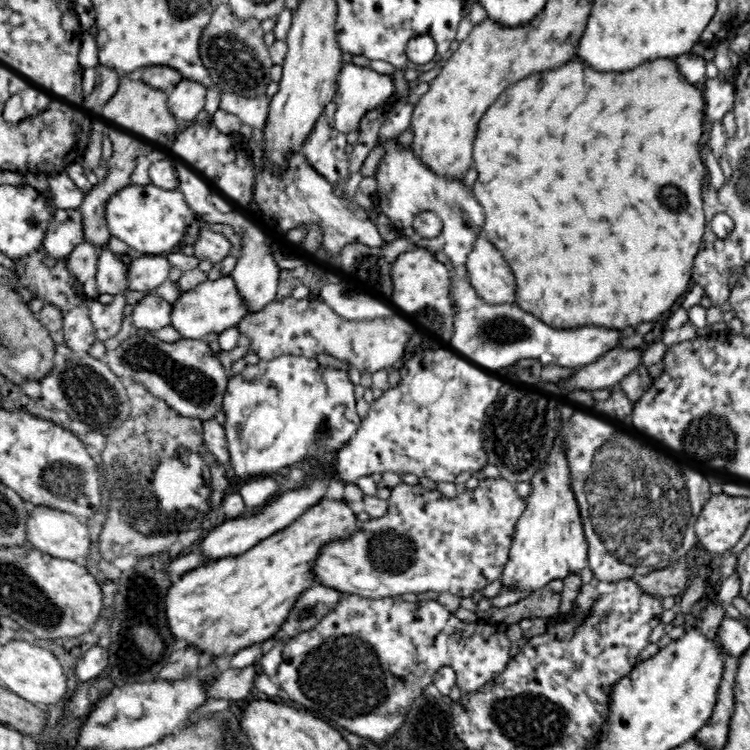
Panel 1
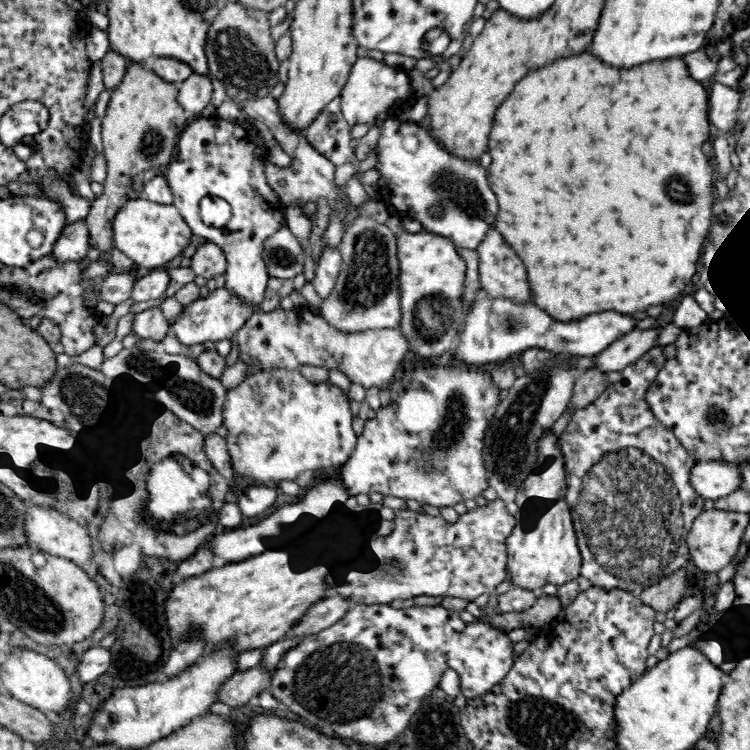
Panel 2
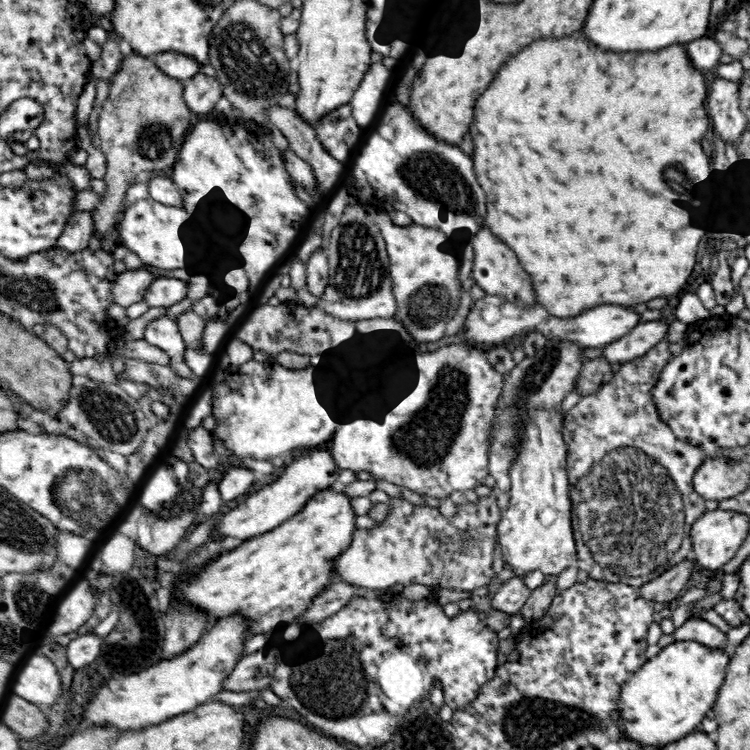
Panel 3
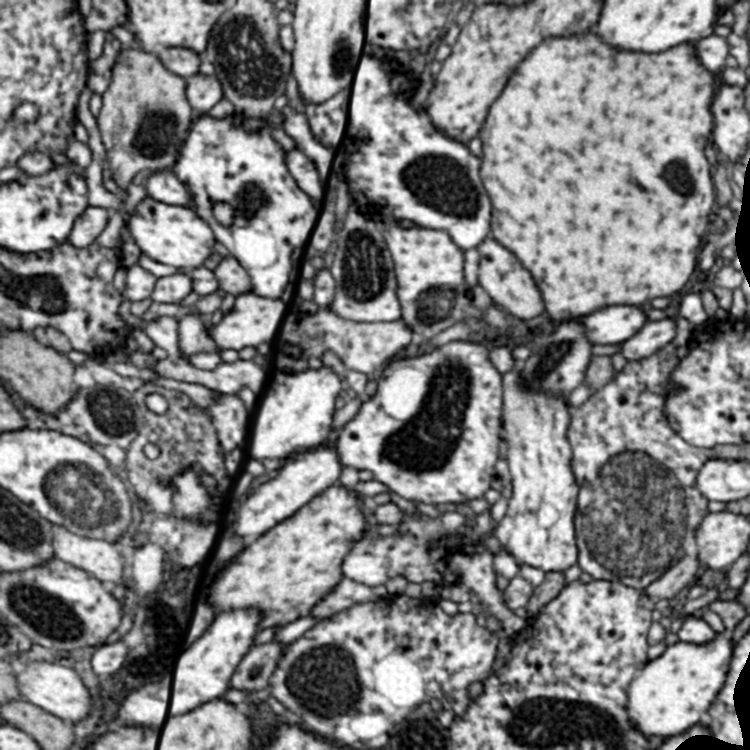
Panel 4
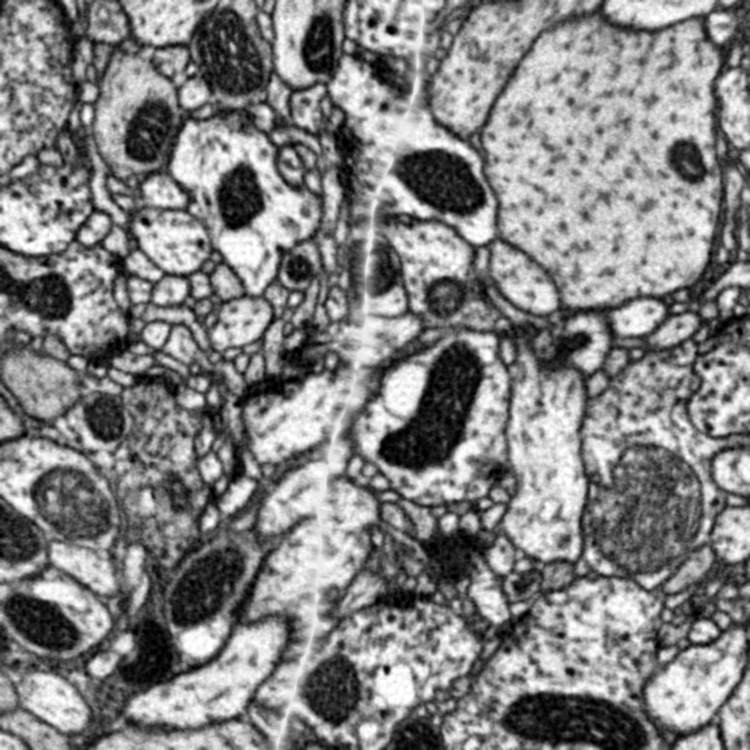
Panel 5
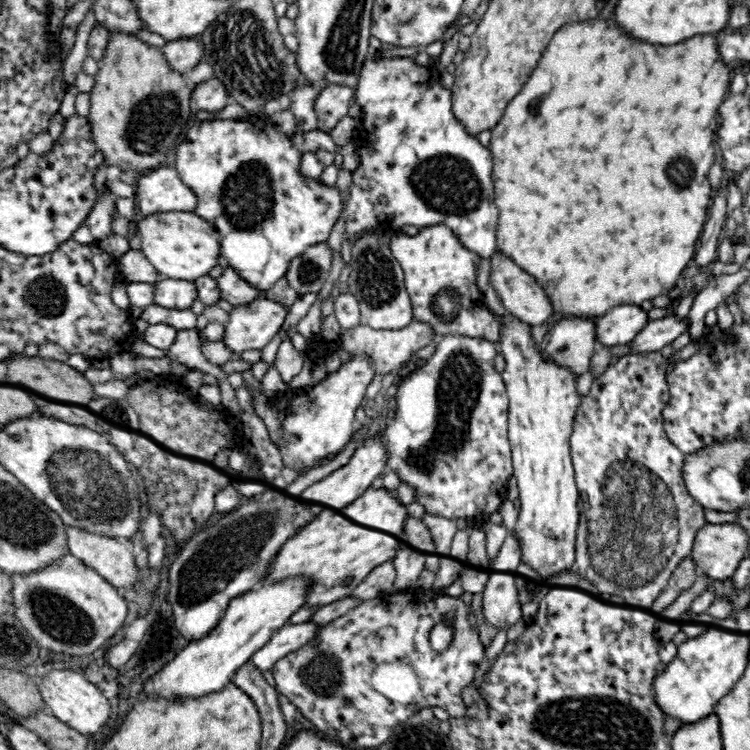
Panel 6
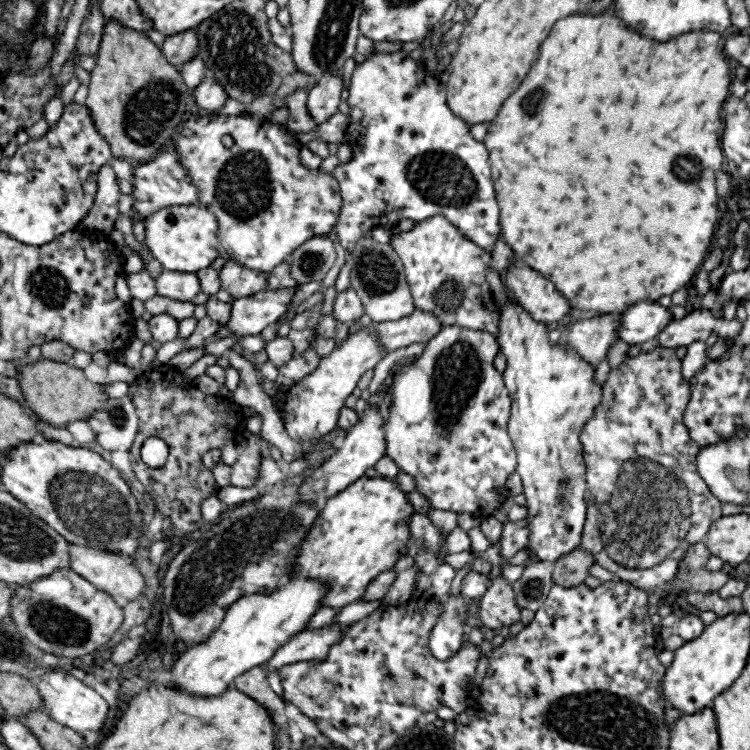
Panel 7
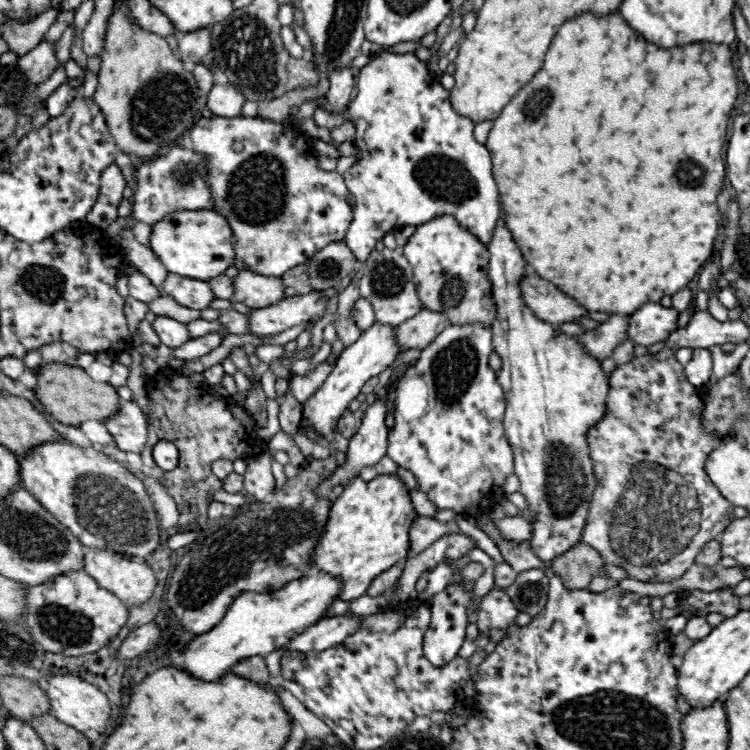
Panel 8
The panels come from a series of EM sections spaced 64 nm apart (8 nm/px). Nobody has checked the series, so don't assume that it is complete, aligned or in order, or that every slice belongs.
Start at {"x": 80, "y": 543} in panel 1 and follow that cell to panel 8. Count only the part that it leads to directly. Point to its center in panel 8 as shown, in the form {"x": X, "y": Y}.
{"x": 129, "y": 578}

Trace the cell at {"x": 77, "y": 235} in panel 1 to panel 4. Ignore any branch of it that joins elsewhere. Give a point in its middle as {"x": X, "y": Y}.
{"x": 94, "y": 221}

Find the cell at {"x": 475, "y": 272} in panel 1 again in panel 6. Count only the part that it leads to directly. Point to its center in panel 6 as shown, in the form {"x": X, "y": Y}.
{"x": 520, "y": 293}

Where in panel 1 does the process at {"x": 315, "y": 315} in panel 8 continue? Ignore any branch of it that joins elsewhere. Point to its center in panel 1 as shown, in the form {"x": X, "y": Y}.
{"x": 214, "y": 306}

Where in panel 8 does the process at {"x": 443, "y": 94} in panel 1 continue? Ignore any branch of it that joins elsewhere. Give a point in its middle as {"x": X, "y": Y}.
{"x": 496, "y": 60}

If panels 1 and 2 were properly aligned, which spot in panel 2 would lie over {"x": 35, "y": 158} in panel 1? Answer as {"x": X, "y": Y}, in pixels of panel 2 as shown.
{"x": 35, "y": 175}

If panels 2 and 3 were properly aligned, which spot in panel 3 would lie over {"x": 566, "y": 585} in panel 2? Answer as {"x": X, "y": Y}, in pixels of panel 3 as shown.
{"x": 559, "y": 580}

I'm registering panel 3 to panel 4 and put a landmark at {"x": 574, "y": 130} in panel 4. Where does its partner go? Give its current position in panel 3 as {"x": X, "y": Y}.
{"x": 570, "y": 126}

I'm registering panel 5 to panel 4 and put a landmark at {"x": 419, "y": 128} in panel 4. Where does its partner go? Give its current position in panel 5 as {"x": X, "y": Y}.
{"x": 416, "y": 127}

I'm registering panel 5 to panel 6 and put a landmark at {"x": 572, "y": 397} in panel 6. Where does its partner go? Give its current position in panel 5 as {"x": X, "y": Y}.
{"x": 588, "y": 388}

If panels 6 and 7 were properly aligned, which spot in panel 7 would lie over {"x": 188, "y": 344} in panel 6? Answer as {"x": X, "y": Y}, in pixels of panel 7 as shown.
{"x": 185, "y": 335}

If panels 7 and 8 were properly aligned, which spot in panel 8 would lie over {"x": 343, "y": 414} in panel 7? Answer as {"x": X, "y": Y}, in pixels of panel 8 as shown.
{"x": 347, "y": 421}

